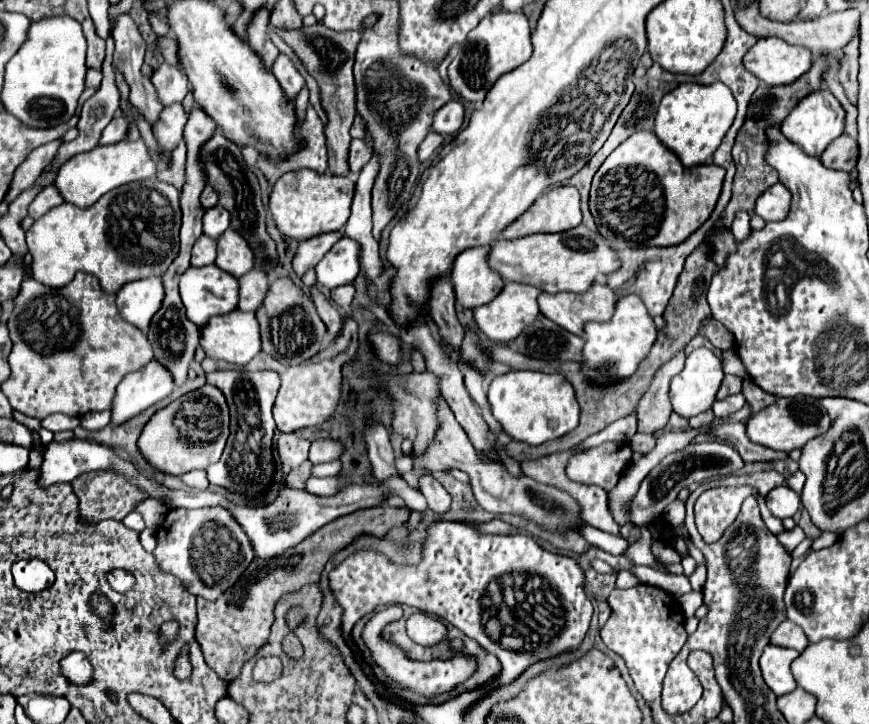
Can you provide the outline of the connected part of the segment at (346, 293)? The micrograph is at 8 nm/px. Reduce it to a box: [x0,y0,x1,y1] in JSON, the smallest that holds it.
[330,285,354,307]

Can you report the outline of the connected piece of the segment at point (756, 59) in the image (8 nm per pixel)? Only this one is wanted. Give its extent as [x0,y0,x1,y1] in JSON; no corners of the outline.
[744,37,812,85]

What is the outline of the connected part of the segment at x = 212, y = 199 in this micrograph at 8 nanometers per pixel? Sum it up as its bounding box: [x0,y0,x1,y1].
[200,185,218,209]

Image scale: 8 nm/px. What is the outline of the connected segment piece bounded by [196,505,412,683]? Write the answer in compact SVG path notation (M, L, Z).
M368 507L354 511L350 515L338 517L332 523L324 525L316 533L312 533L308 539L298 543L296 547L288 549L280 557L274 557L270 561L256 559L248 571L244 571L244 577L228 589L224 595L220 595L216 601L204 601L198 599L198 627L196 627L196 641L202 647L204 659L210 665L210 669L216 671L216 675L230 683L240 675L242 665L252 659L258 649L268 641L270 627L274 623L274 609L276 603L288 595L294 593L306 585L314 585L320 581L320 573L326 565L326 561L336 553L338 549L352 543L354 537L360 533L372 533L372 535L386 535L392 527L404 525L410 519L412 509L410 507Z

